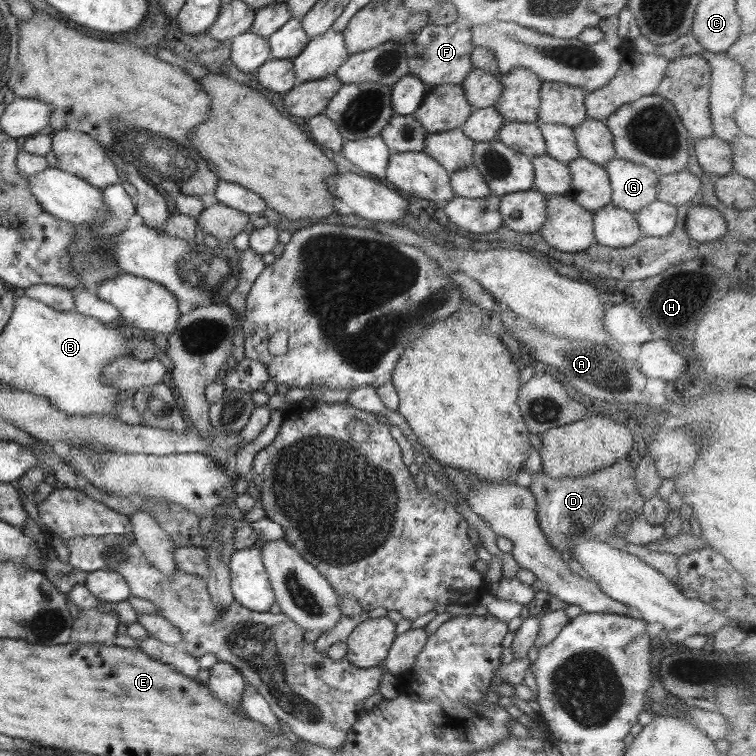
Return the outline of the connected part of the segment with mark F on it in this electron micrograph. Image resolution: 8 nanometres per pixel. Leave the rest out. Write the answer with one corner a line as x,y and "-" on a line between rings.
455,20
445,26
433,24
422,26
411,42
403,44
403,49
408,62
408,74
416,76
429,87
439,84
460,85
474,67
470,61
470,52
474,49
472,30
464,21

